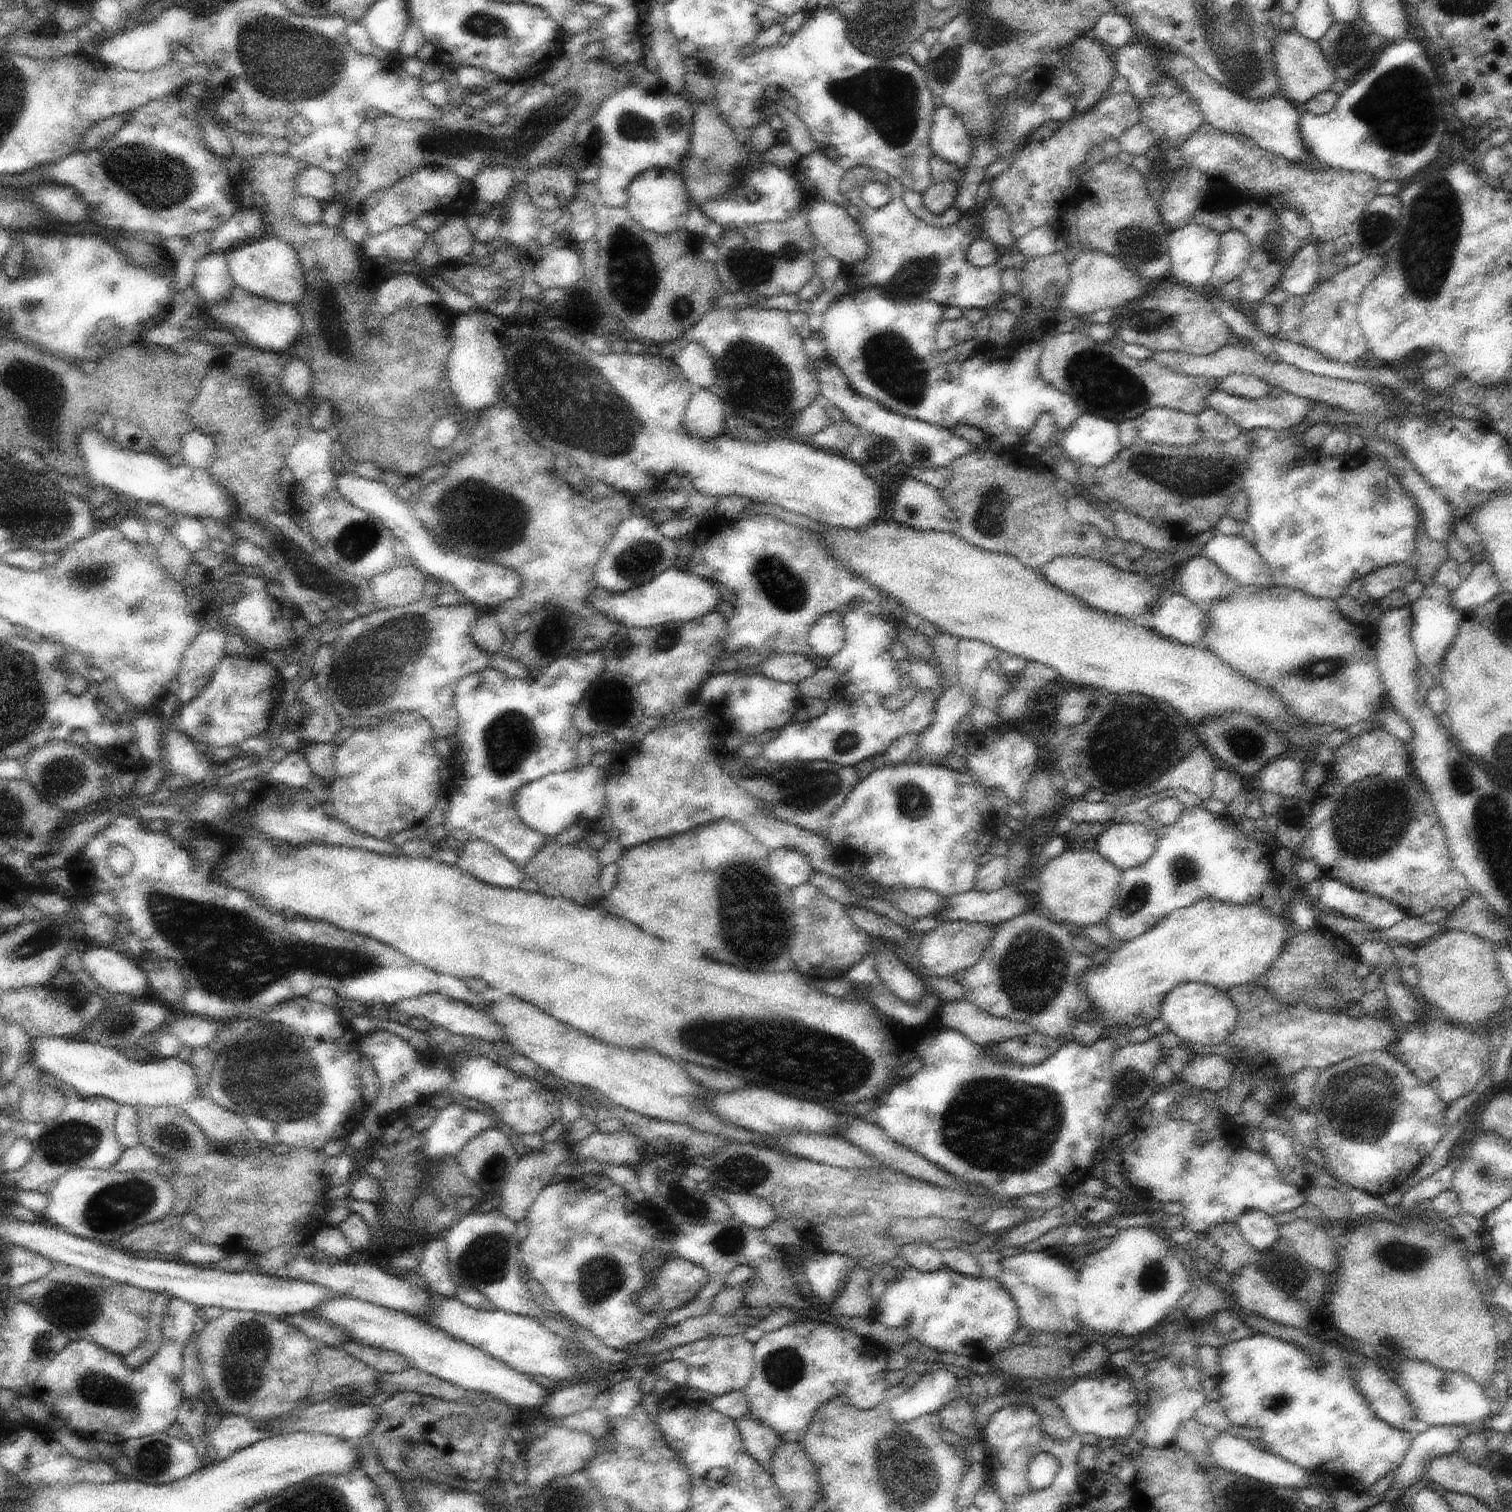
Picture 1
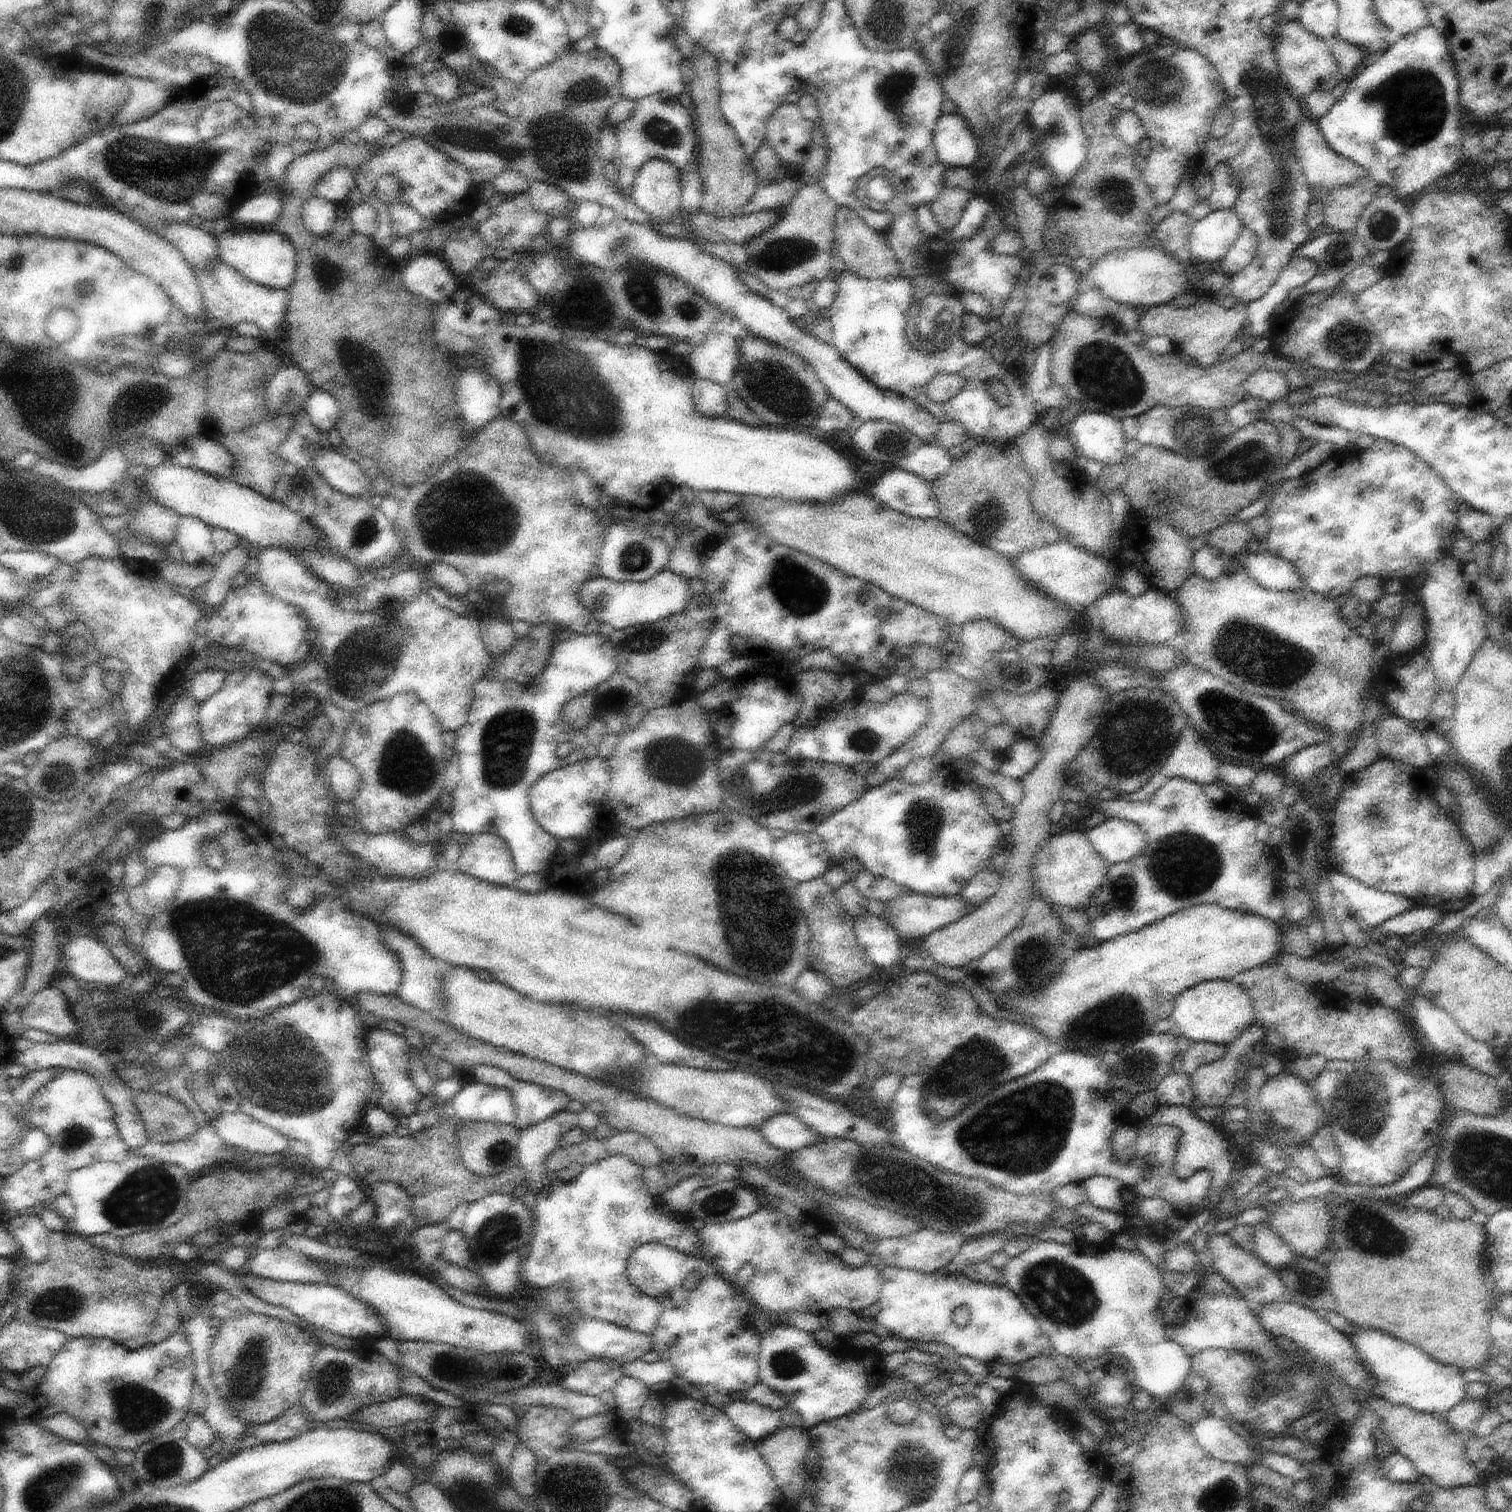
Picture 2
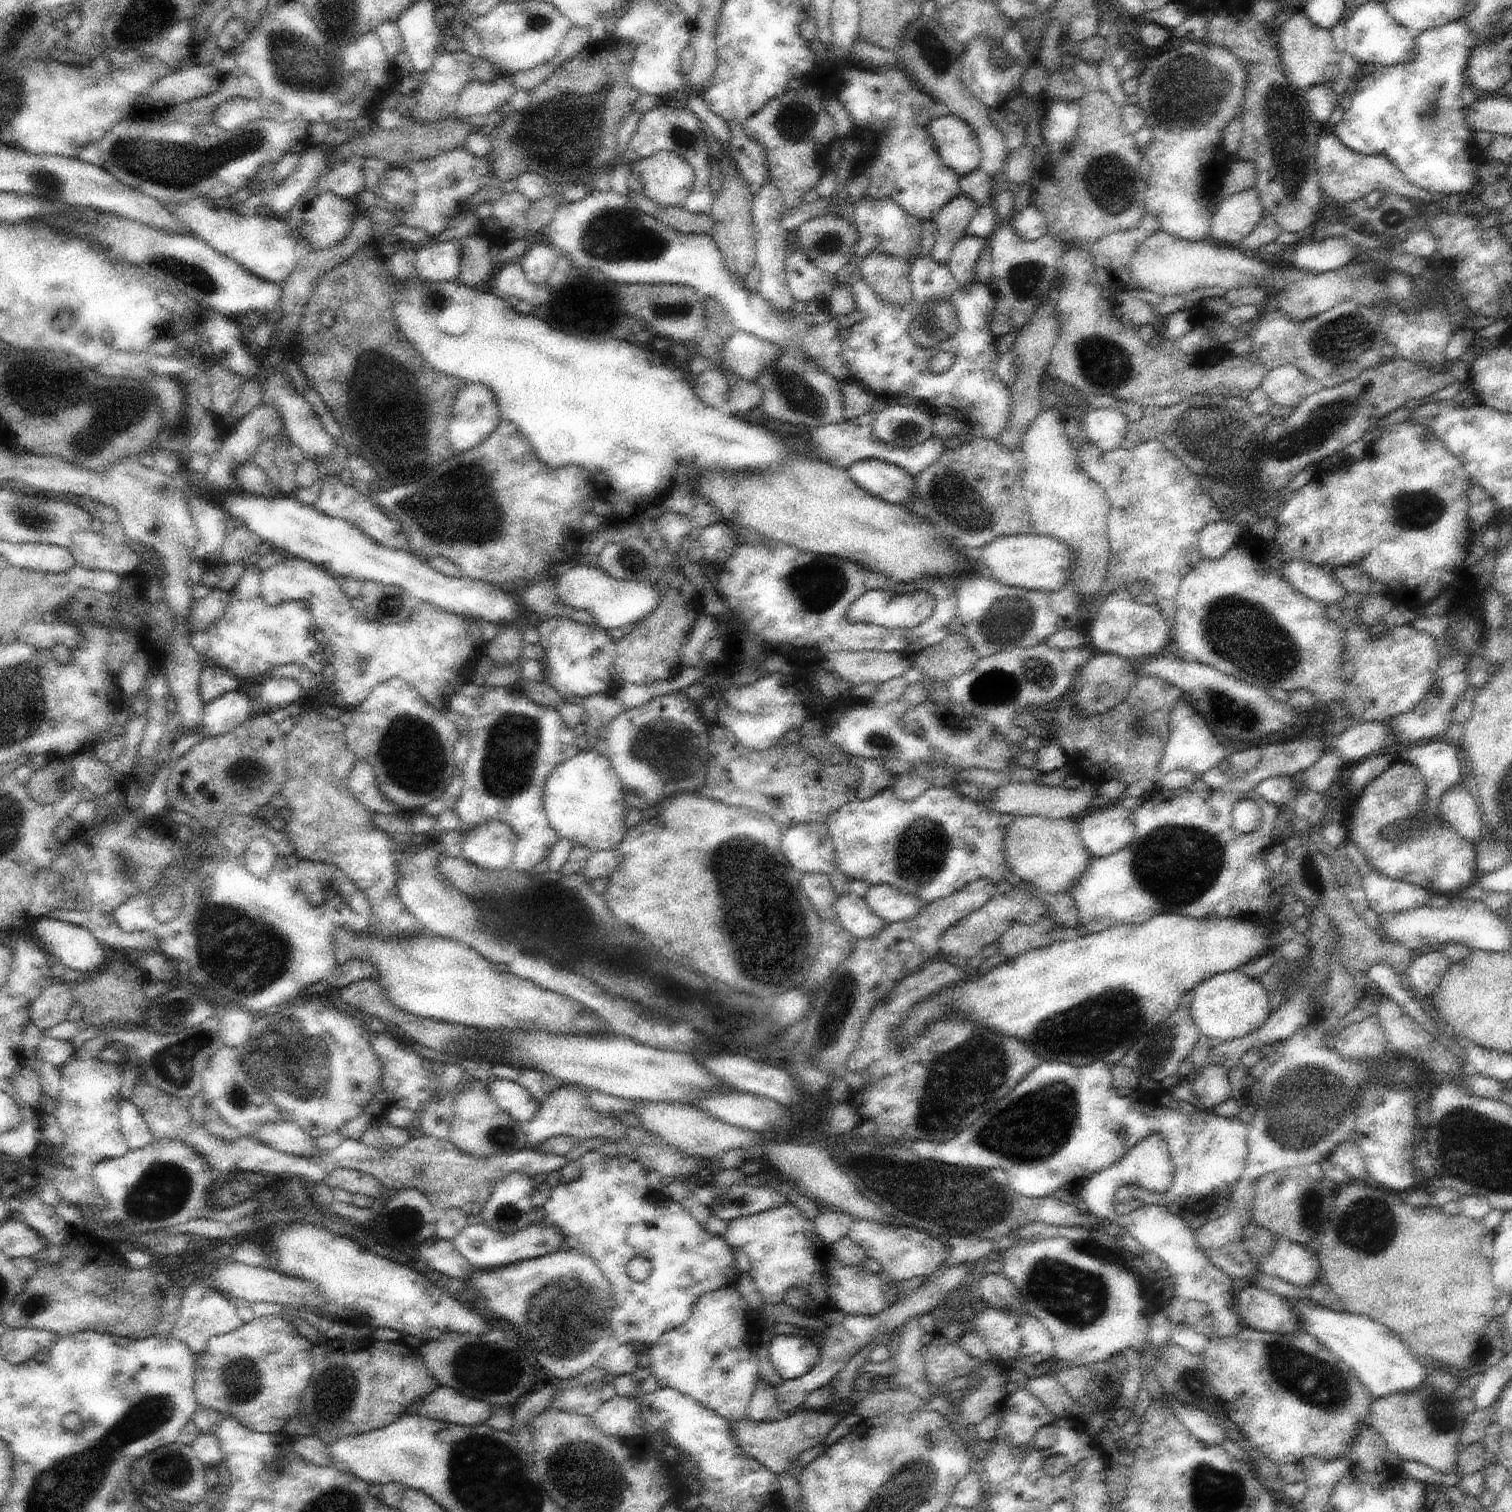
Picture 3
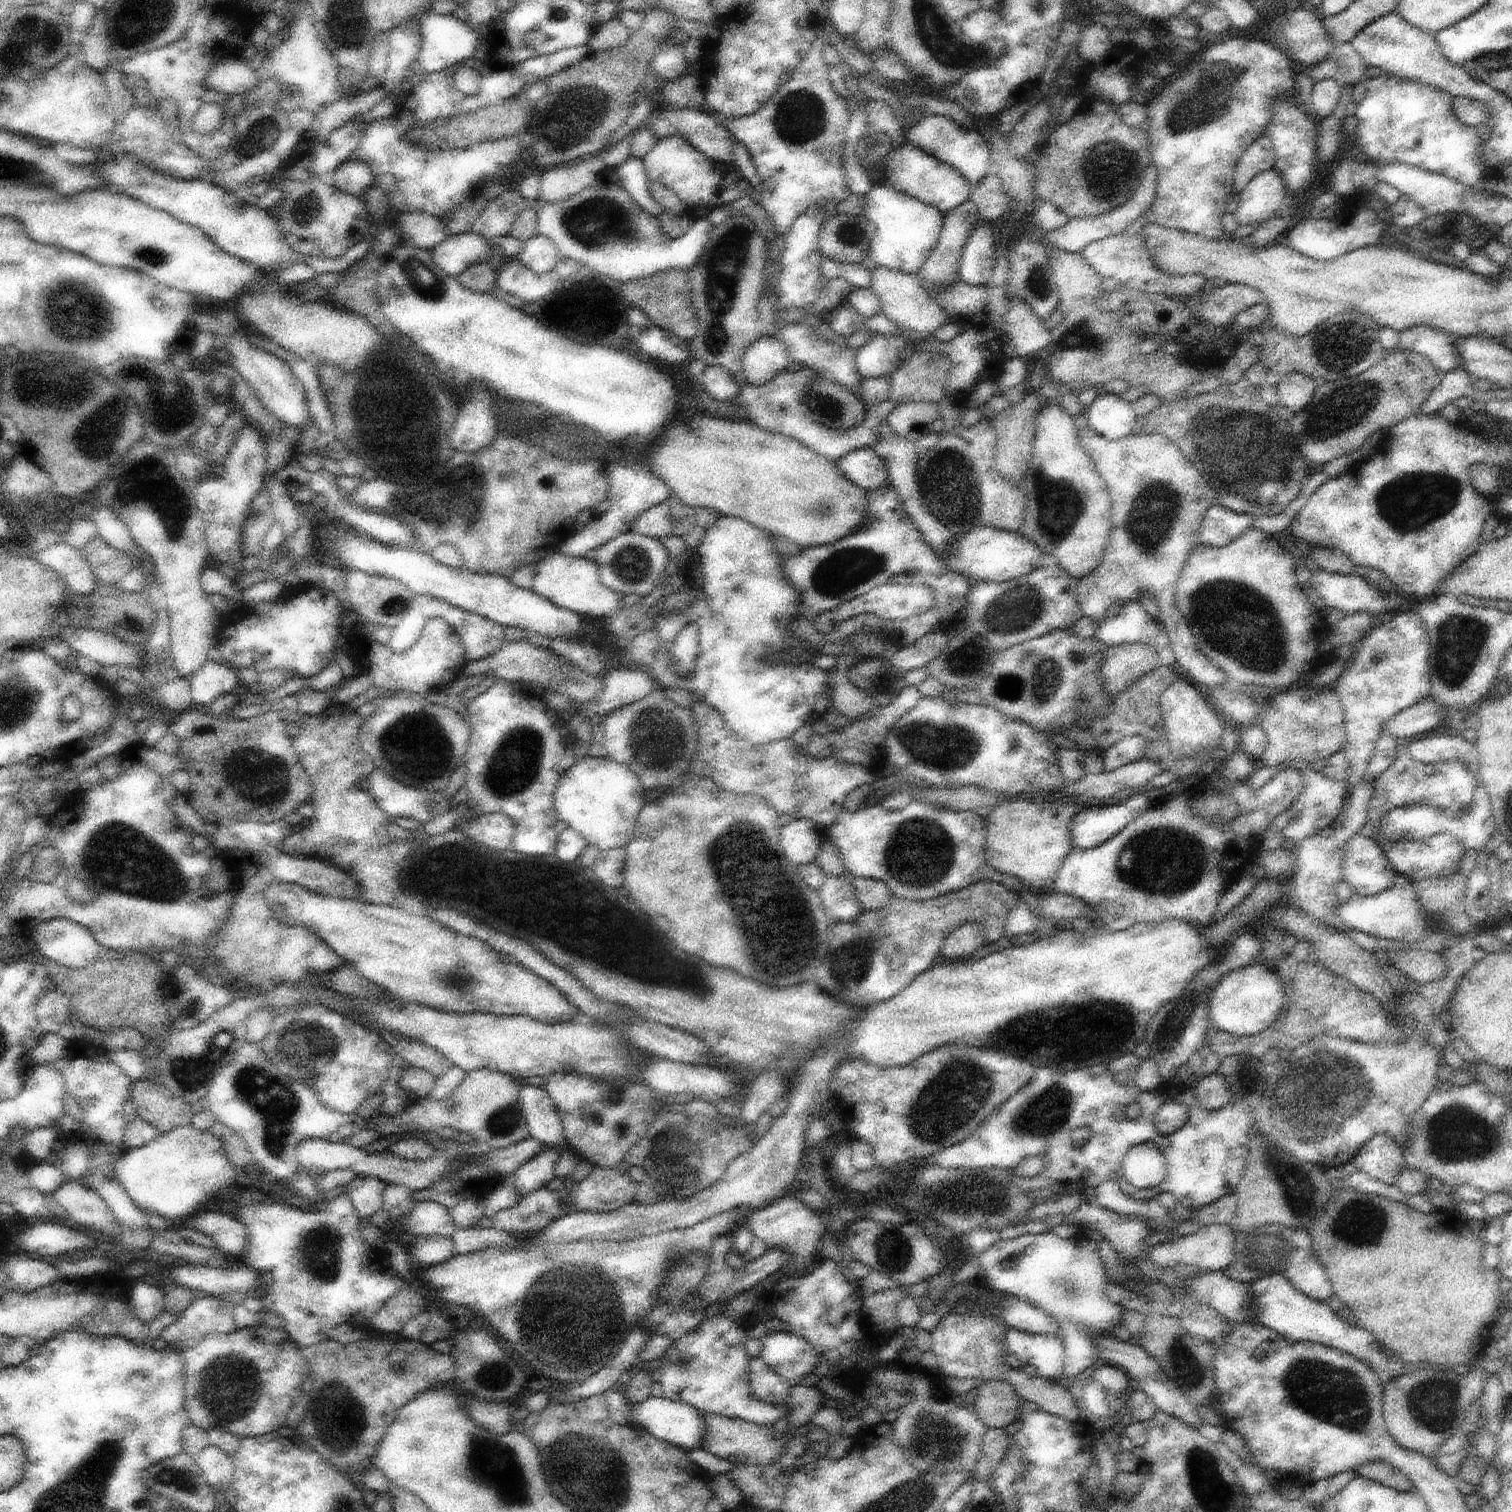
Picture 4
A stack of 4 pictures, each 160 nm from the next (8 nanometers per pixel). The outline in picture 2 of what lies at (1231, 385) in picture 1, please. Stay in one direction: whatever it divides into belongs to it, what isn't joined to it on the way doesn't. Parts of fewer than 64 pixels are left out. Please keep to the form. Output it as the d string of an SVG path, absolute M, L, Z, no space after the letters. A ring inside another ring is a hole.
M1264 368L1246 380L1245 390L1248 396L1266 399L1271 403L1287 399L1290 392L1293 391L1288 378L1286 378L1286 373L1274 369L1269 371Z

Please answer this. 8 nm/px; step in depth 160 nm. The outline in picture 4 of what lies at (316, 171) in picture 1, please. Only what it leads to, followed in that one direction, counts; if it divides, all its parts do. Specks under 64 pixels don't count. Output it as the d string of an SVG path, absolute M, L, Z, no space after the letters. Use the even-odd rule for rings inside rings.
M357 156L345 160L329 178L338 189L364 198L367 190L375 184L376 175L367 162Z

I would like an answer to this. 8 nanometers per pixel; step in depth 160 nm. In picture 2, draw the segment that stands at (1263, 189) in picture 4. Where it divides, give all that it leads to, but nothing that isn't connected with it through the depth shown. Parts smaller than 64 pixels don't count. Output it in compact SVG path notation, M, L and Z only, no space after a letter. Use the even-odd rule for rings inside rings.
M1234 207L1211 211L1196 221L1189 234L1192 263L1217 264L1246 228Z

